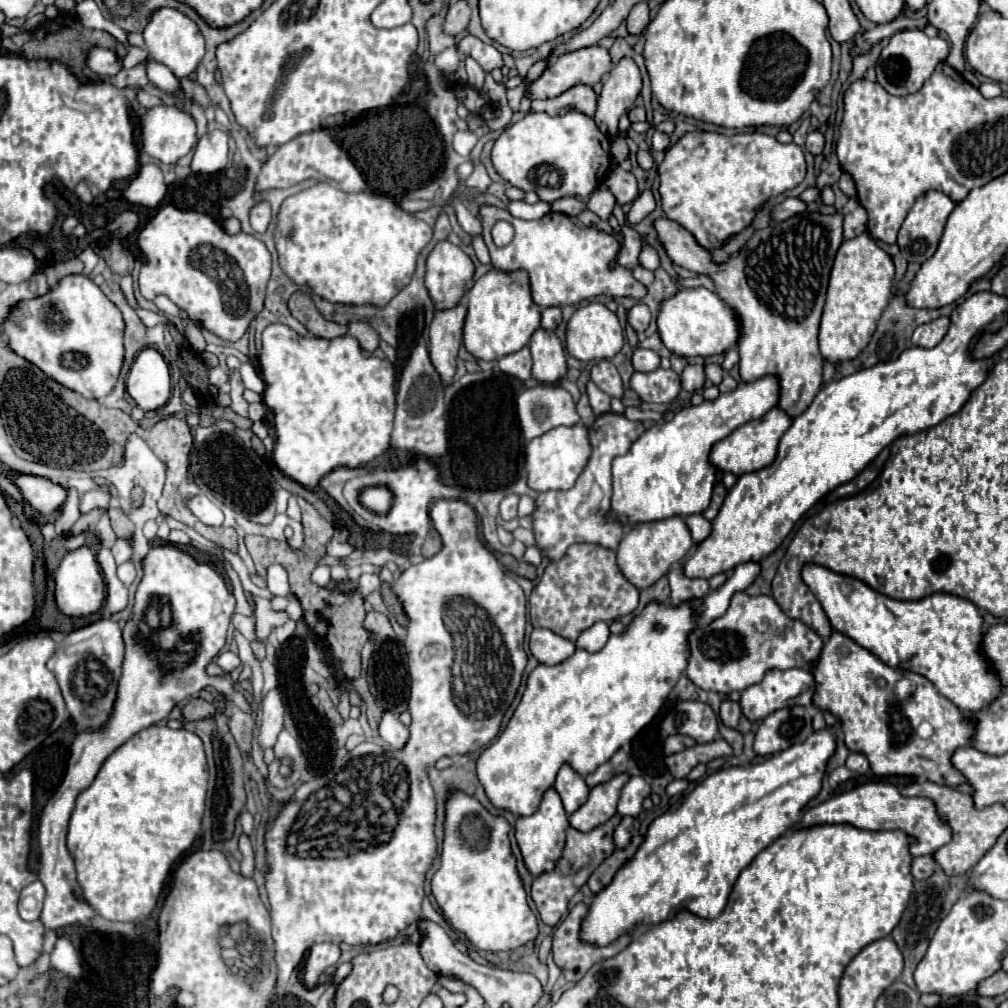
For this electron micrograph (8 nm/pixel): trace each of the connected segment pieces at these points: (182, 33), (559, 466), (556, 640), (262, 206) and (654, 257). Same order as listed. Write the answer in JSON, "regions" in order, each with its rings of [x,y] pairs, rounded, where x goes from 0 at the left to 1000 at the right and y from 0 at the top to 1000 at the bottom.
{"regions":[[[[168,7],[158,9],[152,15],[152,19],[148,21],[148,25],[142,31],[142,37],[144,37],[144,49],[146,49],[148,57],[166,64],[178,78],[188,76],[197,66],[197,63],[203,55],[203,39],[197,33],[195,25],[186,15],[182,15],[174,9],[168,9]]],[[[576,420],[568,424],[551,424],[523,441],[523,453],[521,453],[521,463],[525,469],[523,479],[531,487],[566,485],[574,469],[580,465],[584,453],[586,453],[586,439],[582,426]]],[[[529,624],[525,632],[525,646],[539,660],[553,660],[566,652],[570,644],[572,642],[566,636],[551,630],[545,624]]],[[[257,199],[247,209],[247,219],[253,231],[263,231],[269,221],[269,203],[267,199]]],[[[638,237],[638,247],[634,253],[634,263],[640,267],[652,267],[654,265],[654,253],[652,249]]]]}

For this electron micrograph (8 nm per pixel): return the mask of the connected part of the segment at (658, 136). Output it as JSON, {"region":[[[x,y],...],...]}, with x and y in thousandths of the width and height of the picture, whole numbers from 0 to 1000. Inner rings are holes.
{"region":[[[651,129],[647,136],[646,146],[651,150],[660,150],[665,146],[665,137],[661,132]]]}

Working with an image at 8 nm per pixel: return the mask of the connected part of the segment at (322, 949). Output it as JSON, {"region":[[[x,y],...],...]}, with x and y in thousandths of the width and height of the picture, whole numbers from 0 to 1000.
{"region":[[[316,936],[307,941],[303,961],[301,961],[301,977],[305,981],[311,981],[316,973],[316,967],[322,965],[328,957],[336,953],[336,938],[332,936]]]}

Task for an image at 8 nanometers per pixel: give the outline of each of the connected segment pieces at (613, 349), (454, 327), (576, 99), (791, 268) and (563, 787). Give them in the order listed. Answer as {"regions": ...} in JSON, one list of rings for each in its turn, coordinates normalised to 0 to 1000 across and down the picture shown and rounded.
{"regions":[[[[584,301],[580,305],[574,305],[563,320],[563,348],[580,360],[606,356],[616,348],[618,338],[620,334],[612,313],[604,309],[598,301]]],[[[455,301],[443,309],[432,309],[426,330],[426,354],[441,382],[451,378],[451,356],[459,336],[461,303]]],[[[570,84],[564,90],[557,92],[555,96],[527,100],[527,110],[539,110],[545,114],[557,114],[557,112],[566,110],[566,108],[588,116],[590,108],[592,108],[590,90],[584,84]]],[[[797,209],[791,211],[789,215],[783,215],[781,219],[771,219],[759,227],[751,227],[745,237],[725,255],[721,255],[719,261],[709,261],[705,257],[705,251],[697,247],[689,235],[678,227],[674,221],[664,219],[664,217],[652,217],[650,219],[654,239],[658,241],[660,249],[668,257],[670,263],[676,263],[691,273],[701,273],[709,281],[709,289],[713,295],[729,305],[733,316],[735,316],[735,336],[733,336],[733,370],[737,378],[749,378],[759,372],[771,372],[775,376],[775,396],[773,404],[785,412],[791,414],[797,410],[811,388],[814,386],[814,362],[816,354],[813,348],[811,340],[811,330],[813,330],[813,318],[814,318],[814,309],[818,303],[818,291],[820,291],[820,279],[822,271],[826,265],[826,257],[830,247],[836,241],[836,213],[826,211],[826,213],[816,213],[813,209]]],[[[559,759],[555,763],[555,769],[553,769],[549,781],[557,789],[563,809],[570,807],[582,795],[582,789],[584,789],[584,781],[582,781],[580,773],[570,763],[566,763],[566,759]]]]}

